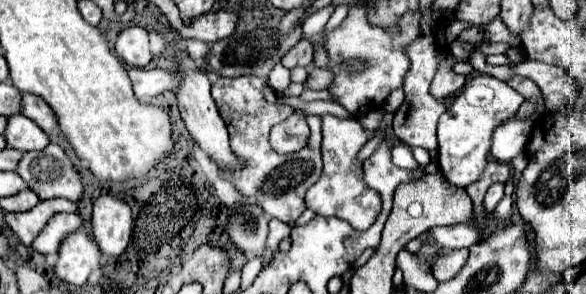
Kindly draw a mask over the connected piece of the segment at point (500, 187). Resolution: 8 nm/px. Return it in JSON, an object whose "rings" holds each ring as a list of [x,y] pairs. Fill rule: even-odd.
{"rings":[[[502,182],[492,184],[492,186],[488,188],[488,192],[486,192],[486,198],[484,198],[484,208],[486,208],[486,212],[494,212],[496,204],[502,200],[502,196],[504,196],[504,184],[502,184]]]}

